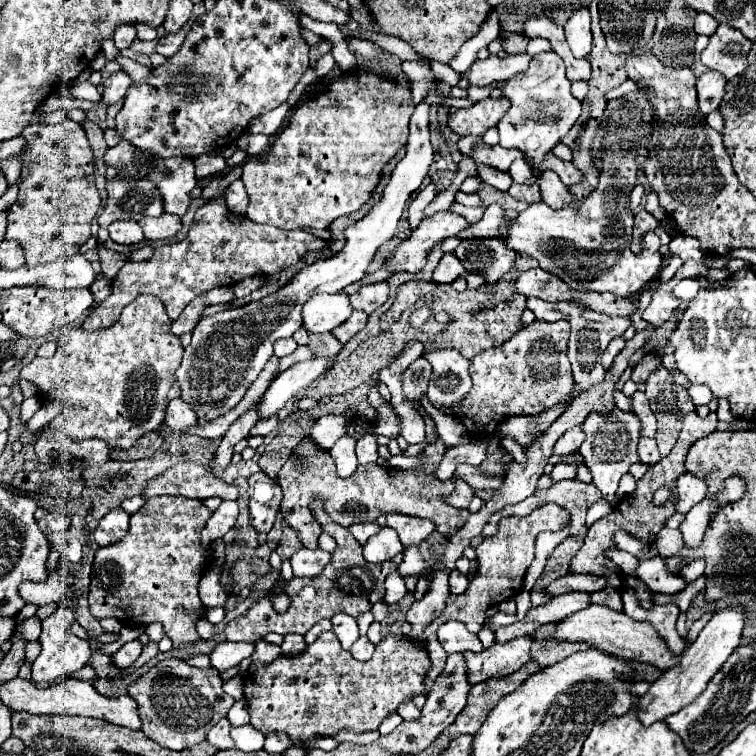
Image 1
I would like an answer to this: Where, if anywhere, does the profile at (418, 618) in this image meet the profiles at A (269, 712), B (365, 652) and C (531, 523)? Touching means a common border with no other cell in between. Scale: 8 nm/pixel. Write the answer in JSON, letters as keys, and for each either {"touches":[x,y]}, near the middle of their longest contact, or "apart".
{"A":{"touches":[415,641]},"B":"apart","C":{"touches":[433,620]}}

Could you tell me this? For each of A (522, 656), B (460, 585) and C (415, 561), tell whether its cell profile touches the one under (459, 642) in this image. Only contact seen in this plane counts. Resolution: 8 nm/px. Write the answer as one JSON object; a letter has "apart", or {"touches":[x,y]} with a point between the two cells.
{"A":{"touches":[473,651]},"B":"apart","C":"apart"}

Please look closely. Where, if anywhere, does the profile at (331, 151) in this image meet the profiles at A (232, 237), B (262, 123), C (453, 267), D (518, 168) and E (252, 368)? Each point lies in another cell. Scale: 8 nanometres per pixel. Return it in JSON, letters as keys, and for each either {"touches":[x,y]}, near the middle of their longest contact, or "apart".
{"A":{"touches":[272,224]},"B":{"touches":[281,129]},"C":"apart","D":"apart","E":{"touches":[408,124]}}

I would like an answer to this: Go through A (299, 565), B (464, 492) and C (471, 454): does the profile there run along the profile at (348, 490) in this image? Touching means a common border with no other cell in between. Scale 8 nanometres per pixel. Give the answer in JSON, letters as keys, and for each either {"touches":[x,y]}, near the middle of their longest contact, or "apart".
{"A":{"touches":[310,548]},"B":{"touches":[448,502]},"C":{"touches":[436,468]}}

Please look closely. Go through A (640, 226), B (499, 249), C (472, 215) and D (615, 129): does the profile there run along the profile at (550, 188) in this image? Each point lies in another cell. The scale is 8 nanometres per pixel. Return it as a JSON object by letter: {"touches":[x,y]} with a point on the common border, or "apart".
{"A":"apart","B":"apart","C":"apart","D":{"touches":[558,209]}}

